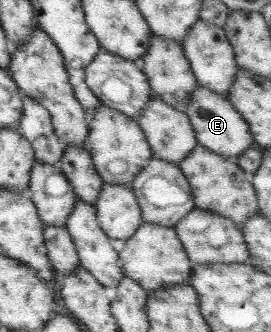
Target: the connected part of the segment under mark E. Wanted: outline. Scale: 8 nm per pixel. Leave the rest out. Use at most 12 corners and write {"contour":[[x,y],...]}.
{"contour":[[198,86],[185,113],[197,142],[236,160],[255,145],[226,96]]}

